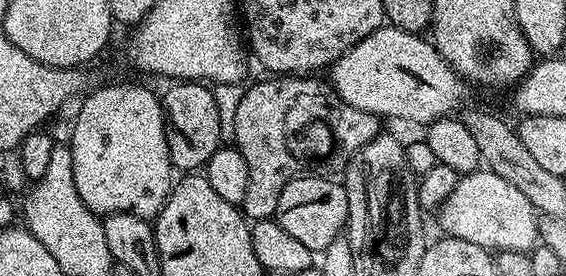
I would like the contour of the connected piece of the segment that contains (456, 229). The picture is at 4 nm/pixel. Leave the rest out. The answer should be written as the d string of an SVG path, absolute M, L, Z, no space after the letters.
M480 169L460 178L459 183L437 208L439 227L444 236L473 241L473 245L486 247L492 253L526 251L536 246L539 239L539 219L535 206L505 177Z

